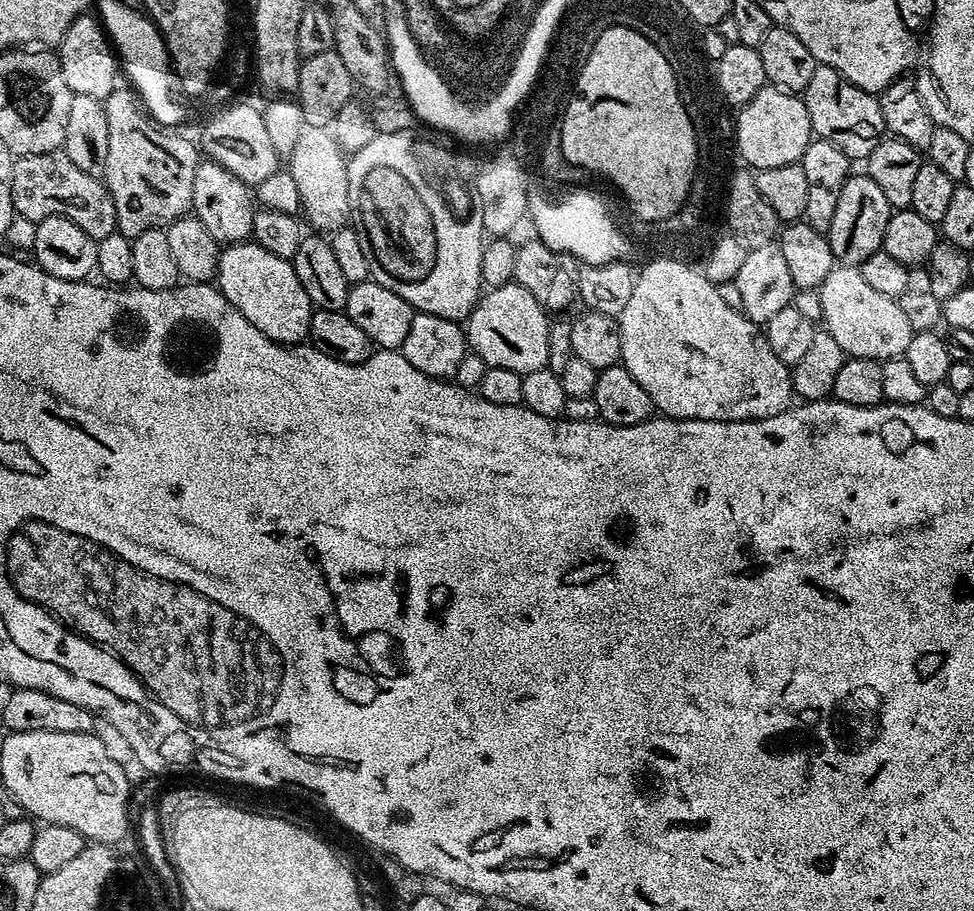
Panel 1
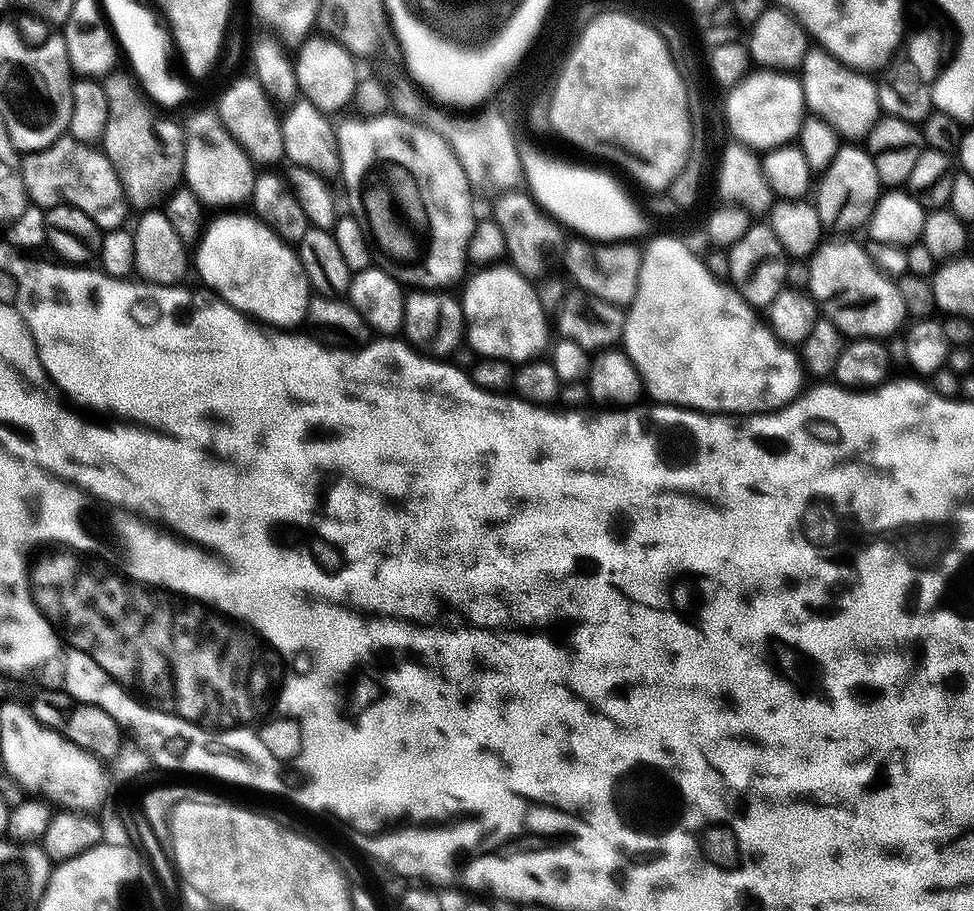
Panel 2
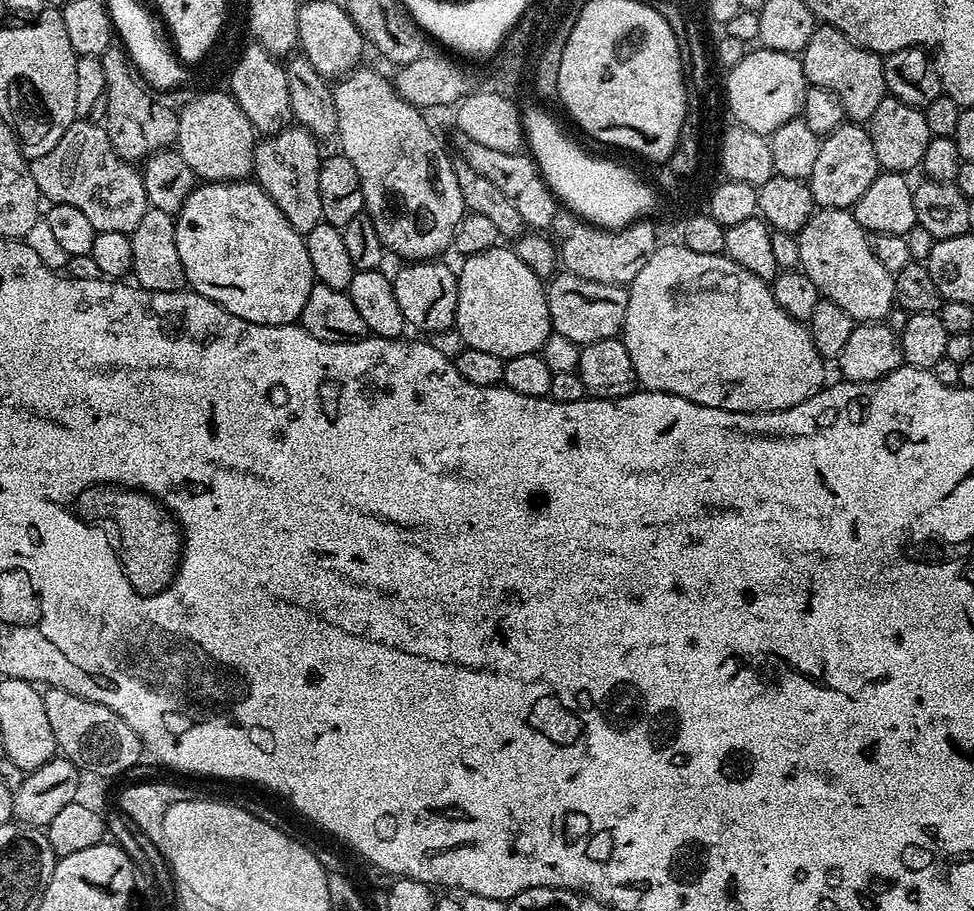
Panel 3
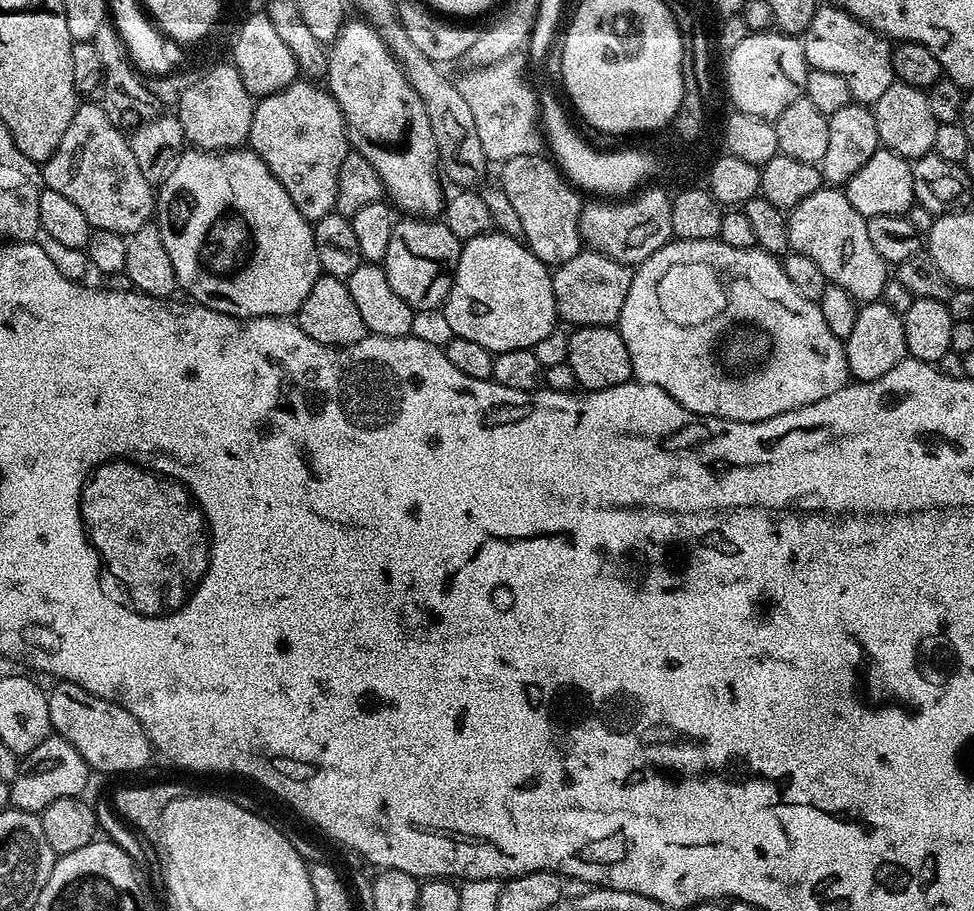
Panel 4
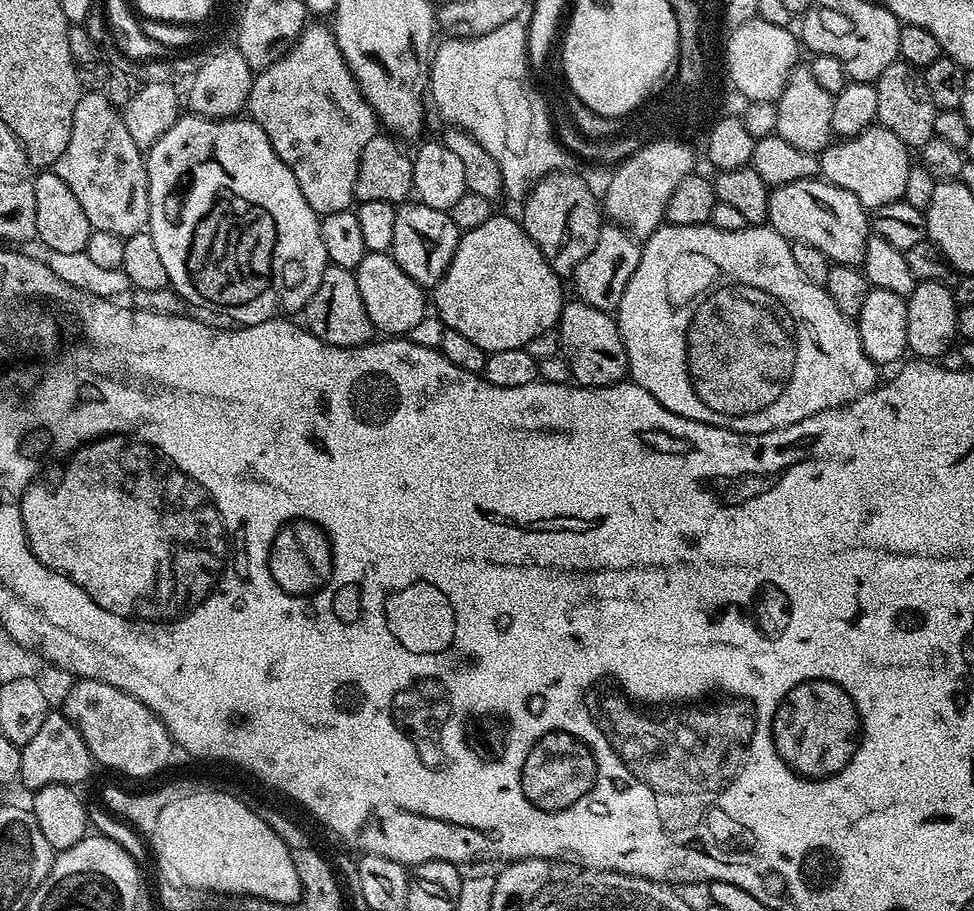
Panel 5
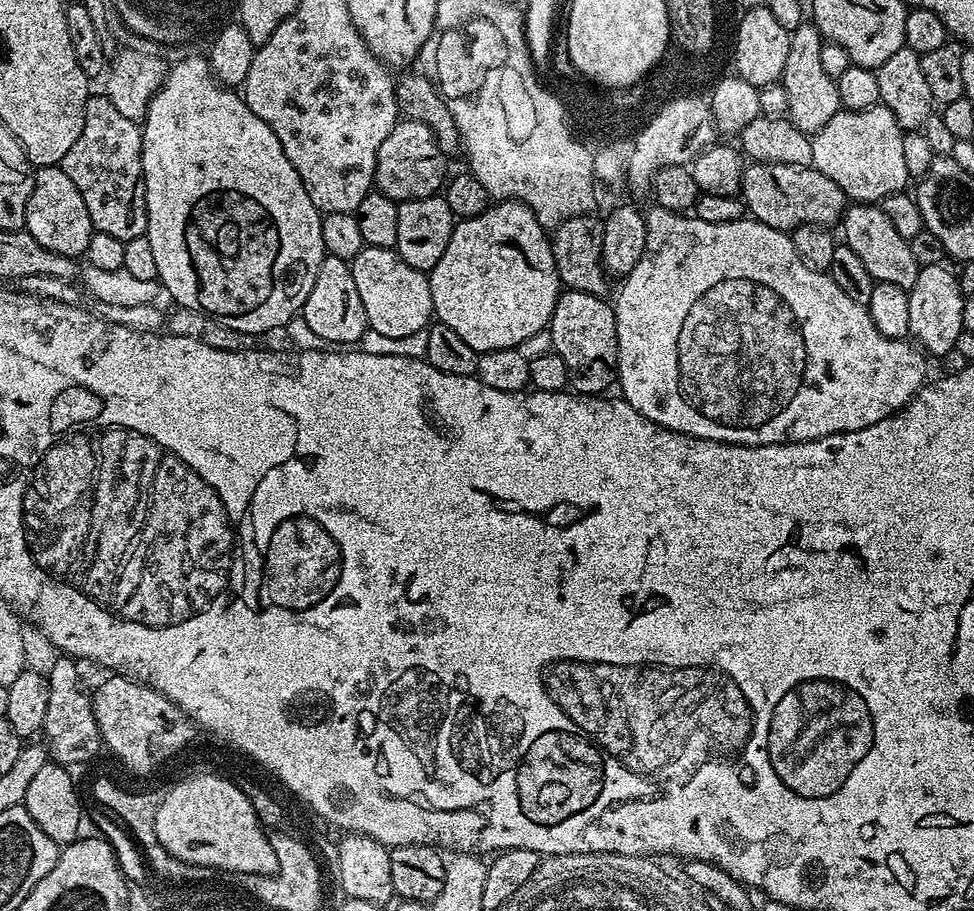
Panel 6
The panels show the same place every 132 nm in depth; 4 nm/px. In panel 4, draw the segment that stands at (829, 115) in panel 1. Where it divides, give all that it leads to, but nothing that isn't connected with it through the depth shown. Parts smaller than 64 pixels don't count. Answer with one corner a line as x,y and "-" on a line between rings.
817,7
814,18
810,18
810,26
802,33
802,43
809,69
839,74
849,84
855,103
876,105
883,92
897,80
892,65
893,45
879,32
841,8

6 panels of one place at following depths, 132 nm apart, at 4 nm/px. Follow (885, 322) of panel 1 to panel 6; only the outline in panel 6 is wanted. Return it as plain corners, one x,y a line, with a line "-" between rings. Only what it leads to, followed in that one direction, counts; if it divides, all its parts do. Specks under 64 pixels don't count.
749,163
741,178
740,192
751,219
781,230
791,230
800,224
832,226
835,220
837,223
843,217
846,207
842,189
811,166
799,168
789,164

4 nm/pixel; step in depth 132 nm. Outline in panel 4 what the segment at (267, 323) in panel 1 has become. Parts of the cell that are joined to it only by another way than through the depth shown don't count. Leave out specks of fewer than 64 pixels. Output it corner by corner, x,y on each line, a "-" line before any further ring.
241,146
227,152
202,152
185,150
181,152
176,165
172,167
168,177
159,185
154,196
154,222
162,234
162,246
166,246
166,254
170,254
170,262
174,262
176,283
181,289
189,292
191,299
197,304
205,304
224,313
225,316
251,318
253,316
279,316
281,318
295,317
296,311
306,302
306,294
314,287
314,282
322,275
318,262
318,250
314,250
314,234
312,224
302,214
298,214
298,206
290,202
290,194
282,190
282,182
270,174
266,162
258,158
247,147

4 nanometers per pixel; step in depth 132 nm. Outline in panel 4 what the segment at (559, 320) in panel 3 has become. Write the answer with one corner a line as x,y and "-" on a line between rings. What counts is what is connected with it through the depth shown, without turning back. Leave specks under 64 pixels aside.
581,250
566,262
555,265
552,272
552,285
556,297
557,315
569,325
612,326
619,321
622,305
629,294
633,269
622,262
614,262
601,252

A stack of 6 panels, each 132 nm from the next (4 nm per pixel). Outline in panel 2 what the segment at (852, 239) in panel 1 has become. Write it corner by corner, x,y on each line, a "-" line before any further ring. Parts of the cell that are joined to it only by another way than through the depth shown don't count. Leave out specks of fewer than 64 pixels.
848,142
840,147
827,168
819,173
814,184
814,207
825,229
832,231
833,228
836,234
852,234
855,228
863,229
867,225
881,195
876,158
868,153
867,147

